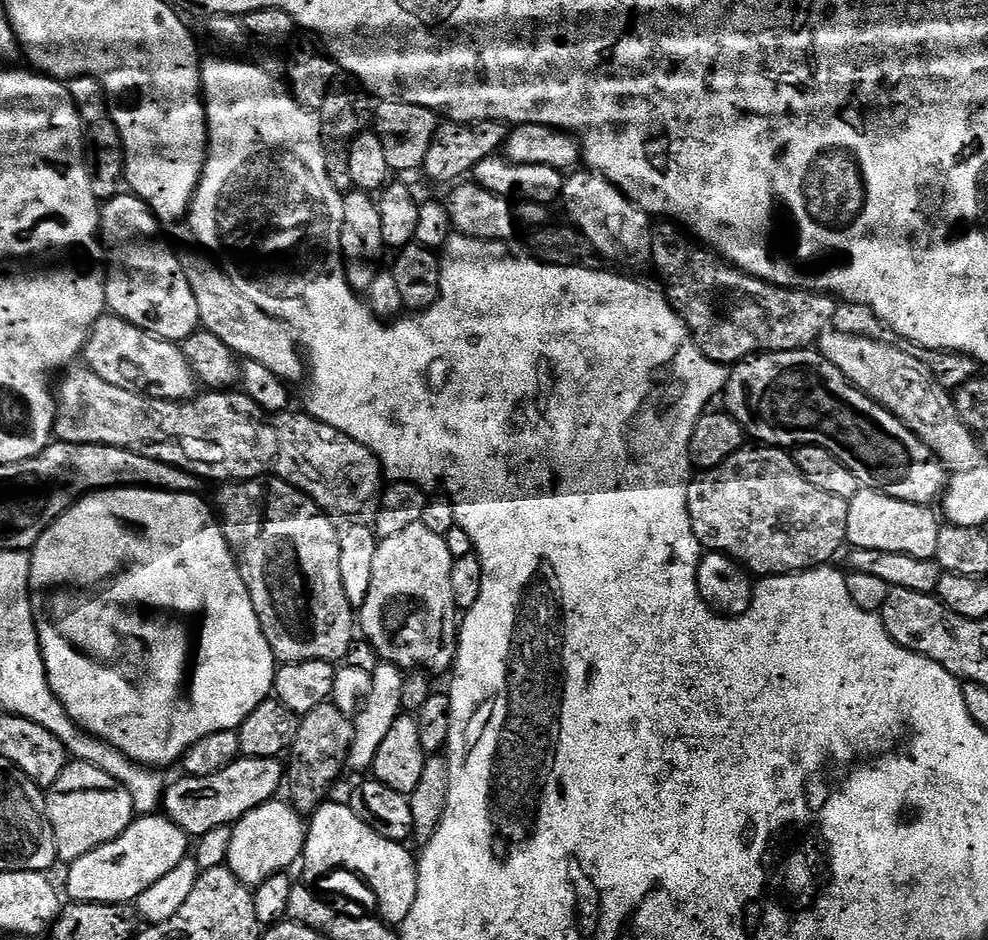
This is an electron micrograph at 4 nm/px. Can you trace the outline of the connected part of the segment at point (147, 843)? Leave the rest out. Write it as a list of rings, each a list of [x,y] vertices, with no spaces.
[[[163,814],[133,819],[117,840],[98,846],[67,865],[67,899],[78,904],[132,904],[158,878],[166,878],[178,862],[186,859],[190,852],[188,843],[188,833]]]

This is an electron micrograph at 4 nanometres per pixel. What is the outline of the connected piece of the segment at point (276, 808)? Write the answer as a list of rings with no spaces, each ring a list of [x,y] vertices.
[[[280,798],[269,800],[236,821],[232,828],[226,867],[249,886],[266,882],[266,878],[274,874],[288,872],[291,864],[303,857],[305,835],[305,821],[291,803]]]

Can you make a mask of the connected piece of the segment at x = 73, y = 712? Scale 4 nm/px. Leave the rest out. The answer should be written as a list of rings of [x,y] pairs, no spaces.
[[[114,488],[94,492],[67,508],[38,538],[30,552],[35,579],[40,579],[41,590],[48,592],[48,620],[39,621],[38,635],[50,690],[78,728],[124,752],[140,766],[149,764],[152,768],[164,768],[175,760],[177,763],[202,738],[219,732],[237,731],[240,724],[258,710],[261,702],[273,695],[276,687],[276,655],[270,642],[266,642],[254,602],[240,573],[240,565],[226,542],[217,513],[204,498],[190,492],[158,492],[150,488]]]

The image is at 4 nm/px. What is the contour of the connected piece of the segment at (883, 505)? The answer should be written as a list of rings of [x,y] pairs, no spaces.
[[[861,487],[858,495],[848,501],[848,538],[853,549],[882,550],[913,556],[919,560],[933,559],[938,550],[938,534],[942,524],[931,507],[890,498],[872,488]]]

